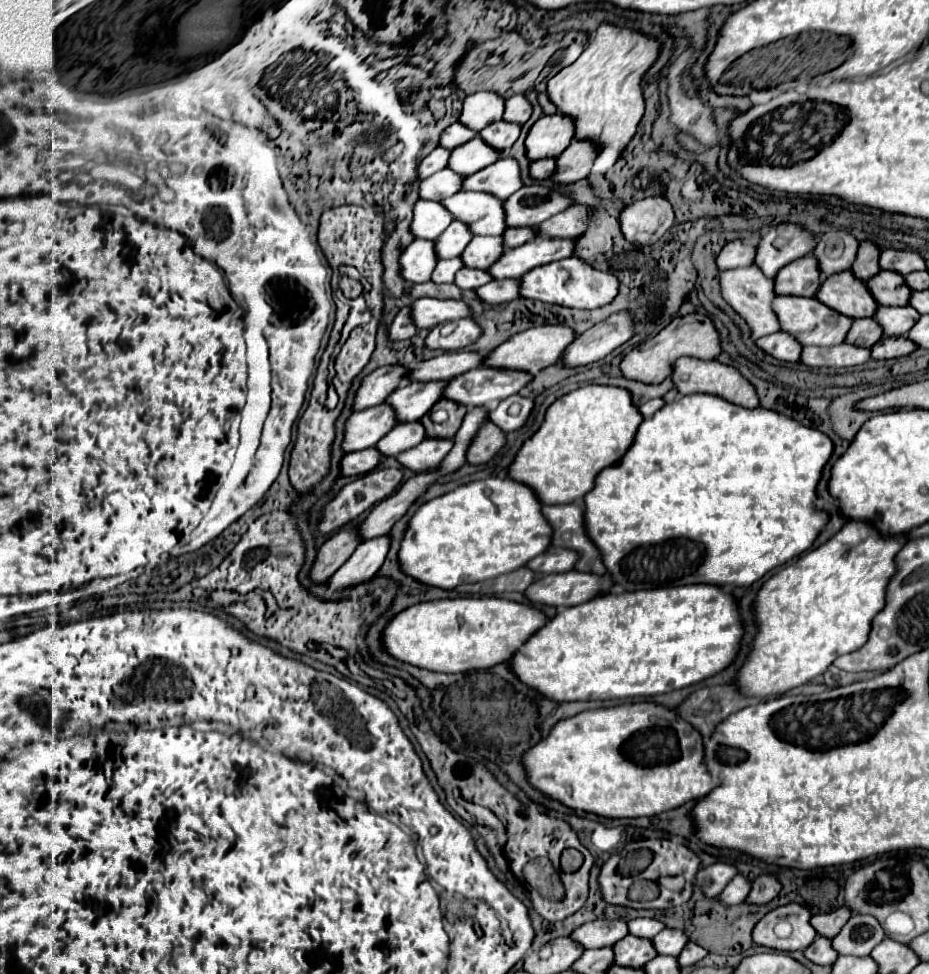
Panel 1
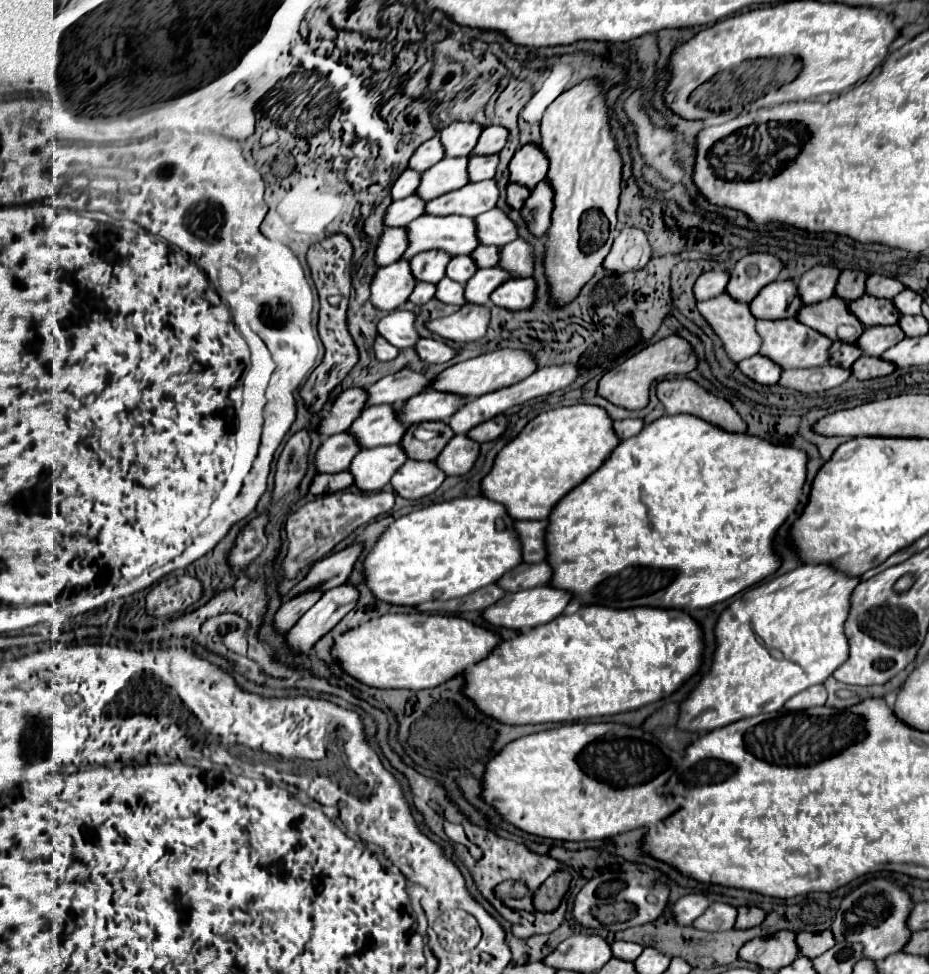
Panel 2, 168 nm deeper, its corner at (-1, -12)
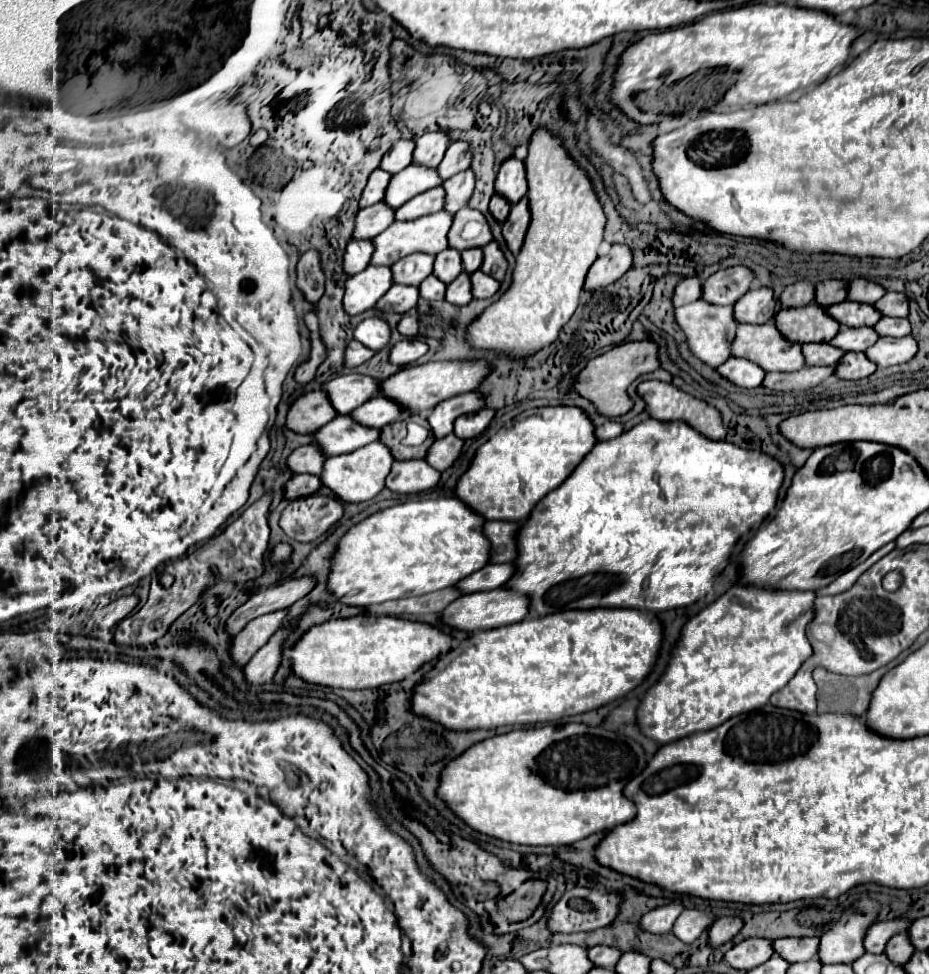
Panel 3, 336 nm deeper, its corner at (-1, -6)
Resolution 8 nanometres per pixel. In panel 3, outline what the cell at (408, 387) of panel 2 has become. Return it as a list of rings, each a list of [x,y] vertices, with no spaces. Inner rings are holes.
[[[343,374],[323,384],[331,406],[335,406],[337,414],[349,414],[369,398],[377,396],[379,380],[361,374]]]

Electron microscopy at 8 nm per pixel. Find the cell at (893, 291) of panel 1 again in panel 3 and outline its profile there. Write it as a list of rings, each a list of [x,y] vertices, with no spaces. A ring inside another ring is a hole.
[[[839,302],[835,306],[827,308],[827,314],[835,318],[839,324],[845,324],[849,328],[859,328],[859,326],[875,326],[881,318],[881,314],[869,306],[869,304],[859,304],[859,302]]]

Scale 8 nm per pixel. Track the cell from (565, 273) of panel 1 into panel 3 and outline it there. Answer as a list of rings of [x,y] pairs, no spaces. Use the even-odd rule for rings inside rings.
[[[475,270],[471,274],[471,294],[473,298],[491,298],[499,290],[499,282],[491,276],[483,274],[481,270]]]

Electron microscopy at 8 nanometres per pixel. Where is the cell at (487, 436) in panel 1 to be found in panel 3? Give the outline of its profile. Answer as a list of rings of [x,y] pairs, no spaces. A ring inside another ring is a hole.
[[[447,434],[445,438],[435,440],[435,442],[431,444],[431,448],[427,450],[425,460],[427,460],[429,466],[433,466],[435,470],[443,472],[443,470],[447,470],[447,468],[455,462],[455,458],[459,456],[461,448],[463,448],[463,440],[457,438],[455,434]]]

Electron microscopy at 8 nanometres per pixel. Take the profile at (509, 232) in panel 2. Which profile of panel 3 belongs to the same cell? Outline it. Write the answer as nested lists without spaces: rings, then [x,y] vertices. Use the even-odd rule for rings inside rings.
[[[461,208],[453,216],[451,230],[447,234],[449,246],[455,250],[467,250],[467,248],[481,248],[487,242],[493,240],[489,224],[485,216],[479,214],[479,210],[473,208]]]

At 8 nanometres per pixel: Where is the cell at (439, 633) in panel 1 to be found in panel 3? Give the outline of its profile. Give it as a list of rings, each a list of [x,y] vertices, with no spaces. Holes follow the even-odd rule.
[[[351,616],[351,618],[337,618],[327,620],[319,626],[311,626],[293,646],[289,652],[289,668],[291,672],[309,684],[321,684],[331,688],[345,688],[345,690],[363,690],[363,688],[379,688],[383,684],[399,682],[405,676],[417,672],[425,662],[431,662],[437,656],[447,654],[455,646],[453,638],[439,628],[409,622],[403,618],[393,616]]]

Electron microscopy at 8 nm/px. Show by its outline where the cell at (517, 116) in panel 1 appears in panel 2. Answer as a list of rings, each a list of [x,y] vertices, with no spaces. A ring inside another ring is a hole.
[[[487,126],[471,154],[497,154],[507,144],[507,128],[503,126]]]

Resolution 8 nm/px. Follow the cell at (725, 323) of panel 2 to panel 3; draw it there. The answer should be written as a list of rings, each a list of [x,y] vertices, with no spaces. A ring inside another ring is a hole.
[[[697,300],[687,306],[675,308],[675,314],[673,314],[675,322],[685,334],[685,342],[691,354],[711,368],[717,368],[727,358],[731,358],[731,342],[735,338],[735,328],[737,328],[737,322],[733,320],[731,312],[733,312],[733,306],[711,306],[705,300]]]

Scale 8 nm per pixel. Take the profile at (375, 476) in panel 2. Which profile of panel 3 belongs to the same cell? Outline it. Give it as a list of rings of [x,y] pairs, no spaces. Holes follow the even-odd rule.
[[[371,442],[371,444],[367,444],[355,452],[327,458],[327,462],[323,464],[321,482],[341,502],[355,502],[355,504],[367,502],[367,500],[375,498],[385,488],[385,478],[391,470],[391,464],[393,464],[393,456],[387,450],[387,446],[383,446],[381,442]]]

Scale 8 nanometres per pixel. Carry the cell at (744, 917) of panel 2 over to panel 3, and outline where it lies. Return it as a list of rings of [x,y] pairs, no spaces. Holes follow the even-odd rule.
[[[719,918],[719,920],[715,920],[707,930],[707,946],[711,946],[711,948],[723,946],[741,930],[741,926],[743,926],[741,918]]]

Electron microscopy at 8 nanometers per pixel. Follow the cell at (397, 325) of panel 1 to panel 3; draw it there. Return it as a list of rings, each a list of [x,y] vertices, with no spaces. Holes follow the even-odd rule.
[[[353,340],[353,342],[347,342],[347,346],[345,346],[345,354],[343,354],[345,368],[355,368],[355,366],[363,364],[365,360],[369,360],[373,354],[375,354],[373,350],[365,348],[363,344],[359,344],[359,342],[355,342],[355,340]]]

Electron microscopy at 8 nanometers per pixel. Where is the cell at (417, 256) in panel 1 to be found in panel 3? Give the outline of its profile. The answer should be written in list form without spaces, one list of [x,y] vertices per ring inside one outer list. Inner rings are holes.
[[[367,266],[367,270],[347,278],[343,310],[357,316],[375,306],[375,302],[393,286],[391,270],[387,266]]]

